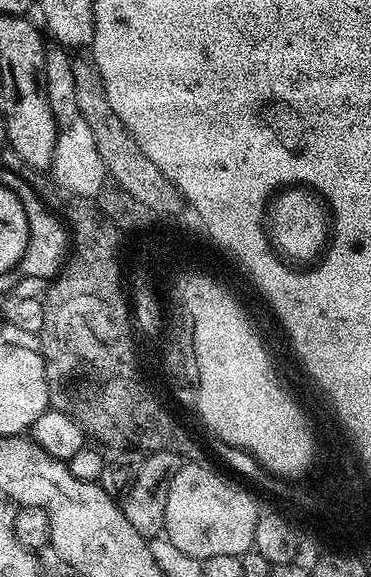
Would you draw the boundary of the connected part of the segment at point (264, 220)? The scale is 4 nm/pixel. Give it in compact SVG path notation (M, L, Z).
M278 183L278 187L273 187L267 199L260 204L258 231L260 232L260 237L264 237L264 249L268 249L268 257L272 257L272 261L276 261L276 265L283 267L287 273L306 275L323 267L324 261L328 261L328 257L332 253L332 244L336 242L336 209L332 209L331 199L319 187L310 187L310 183Z

